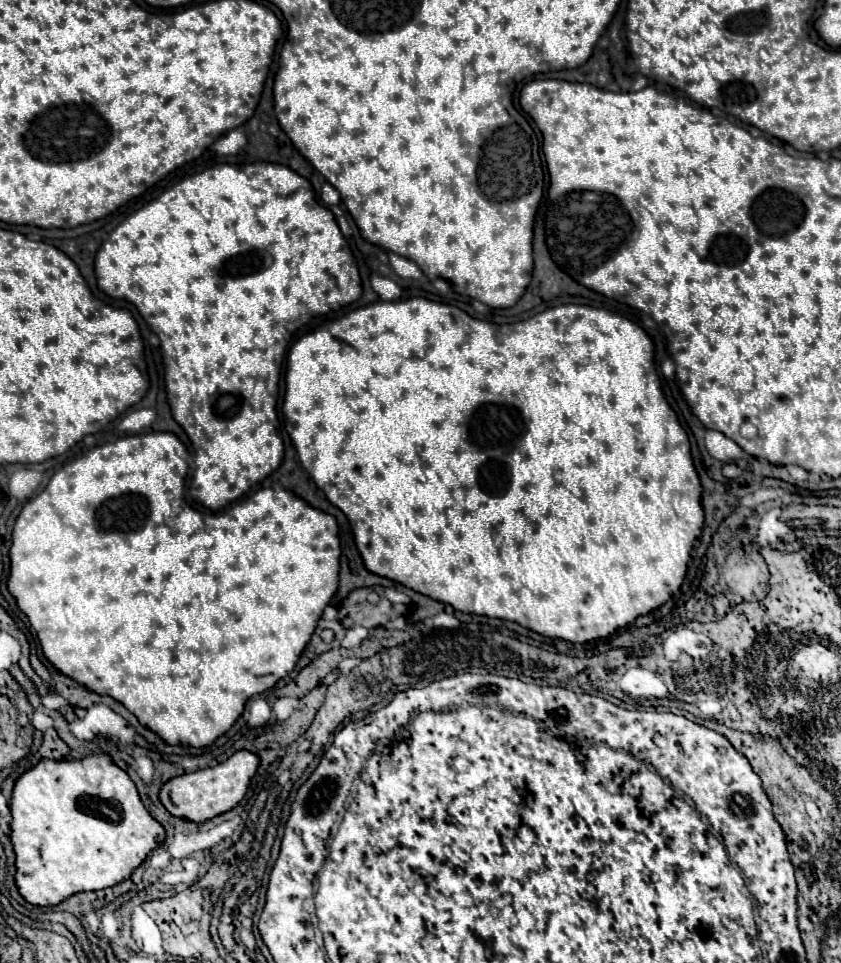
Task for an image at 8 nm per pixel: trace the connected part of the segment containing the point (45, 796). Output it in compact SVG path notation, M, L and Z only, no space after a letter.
M92 755L82 761L42 759L16 779L10 815L10 841L16 855L14 883L28 903L40 907L58 905L74 893L100 891L128 879L148 853L162 845L166 835L142 805L128 773L110 763L108 755Z

